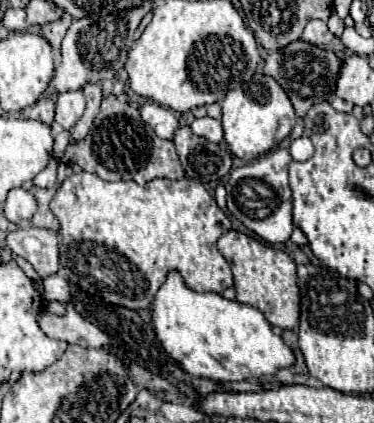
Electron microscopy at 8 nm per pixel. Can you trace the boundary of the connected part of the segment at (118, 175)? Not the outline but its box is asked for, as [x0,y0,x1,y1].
[59,95,183,185]

